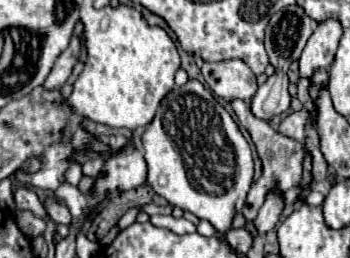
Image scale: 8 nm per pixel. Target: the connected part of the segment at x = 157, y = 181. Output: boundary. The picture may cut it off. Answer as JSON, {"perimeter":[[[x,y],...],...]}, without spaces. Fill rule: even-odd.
{"perimeter":[[[188,80],[184,86],[174,86],[174,90],[164,98],[152,126],[148,126],[142,134],[144,142],[144,158],[148,164],[148,184],[160,196],[164,196],[172,206],[182,210],[190,210],[200,220],[208,220],[216,230],[230,230],[234,214],[238,214],[244,206],[246,194],[254,176],[254,162],[248,142],[238,130],[232,116],[224,110],[224,106],[212,96],[208,88],[204,88],[198,80]]]}

